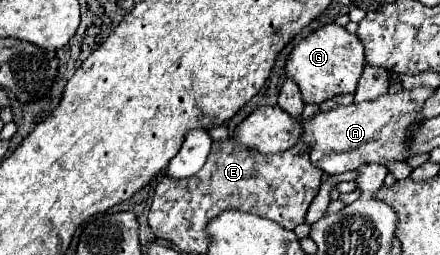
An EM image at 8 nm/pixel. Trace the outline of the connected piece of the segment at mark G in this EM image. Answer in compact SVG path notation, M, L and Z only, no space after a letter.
M330 23L304 37L288 55L284 65L286 79L298 83L304 103L322 103L340 93L354 93L364 69L364 47L360 39L344 27Z

